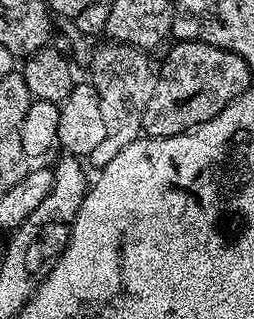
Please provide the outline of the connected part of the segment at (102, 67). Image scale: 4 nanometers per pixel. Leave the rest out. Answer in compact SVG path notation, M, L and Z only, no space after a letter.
M110 42L99 48L91 61L89 81L101 97L101 114L104 115L104 140L87 157L88 164L100 171L117 157L126 145L140 138L143 131L145 109L156 89L158 74L147 54L136 44Z

